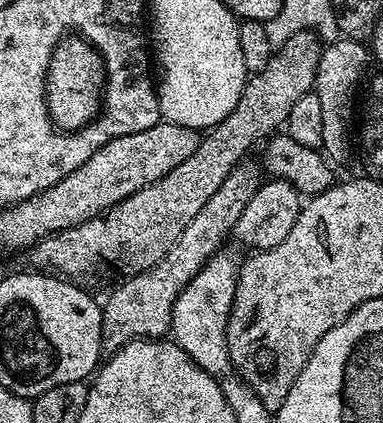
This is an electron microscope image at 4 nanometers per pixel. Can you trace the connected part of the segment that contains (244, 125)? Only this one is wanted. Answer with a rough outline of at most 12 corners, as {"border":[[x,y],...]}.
{"border":[[294,33],[188,161],[28,251],[66,277],[156,265],[246,150],[315,90]]}

